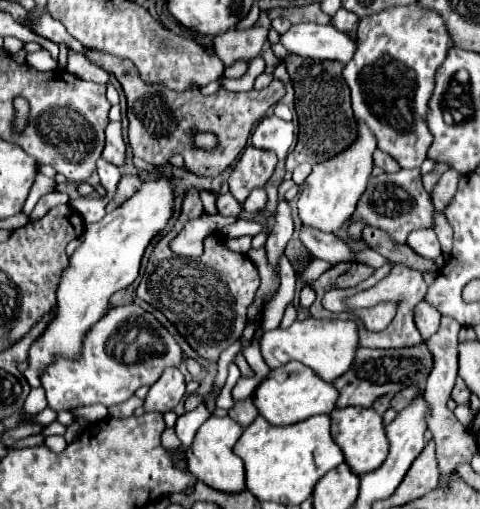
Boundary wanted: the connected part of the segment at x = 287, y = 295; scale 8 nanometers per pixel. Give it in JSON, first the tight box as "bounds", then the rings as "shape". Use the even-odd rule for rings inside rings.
{"bounds":[263,257,295,331],"shape":[[[281,257],[281,285],[277,295],[267,303],[265,311],[263,311],[263,331],[275,329],[281,323],[281,317],[285,313],[285,307],[291,303],[293,299],[293,291],[295,291],[295,271],[291,267],[291,263],[287,261],[287,257]]]}

